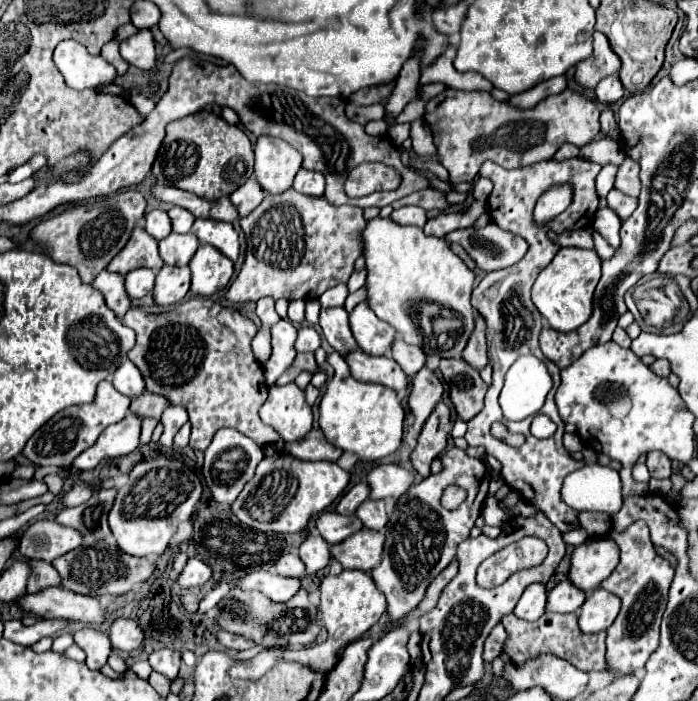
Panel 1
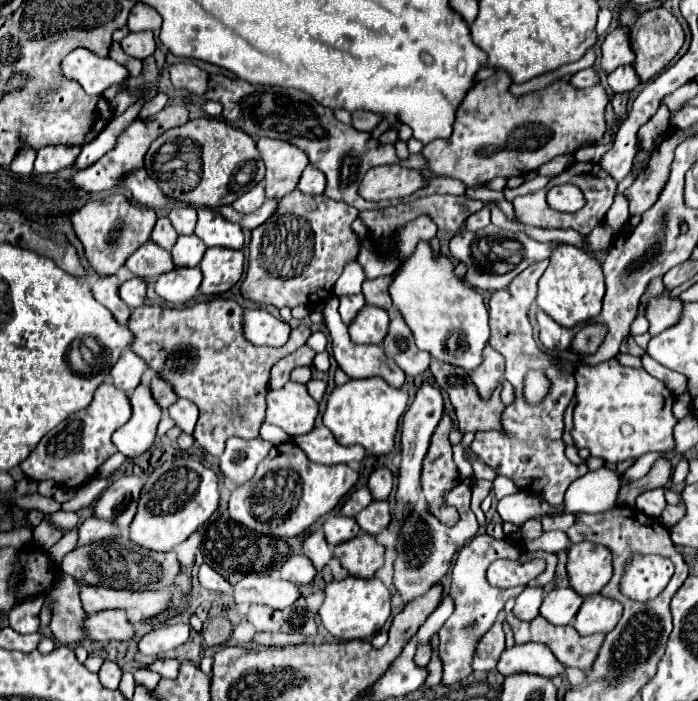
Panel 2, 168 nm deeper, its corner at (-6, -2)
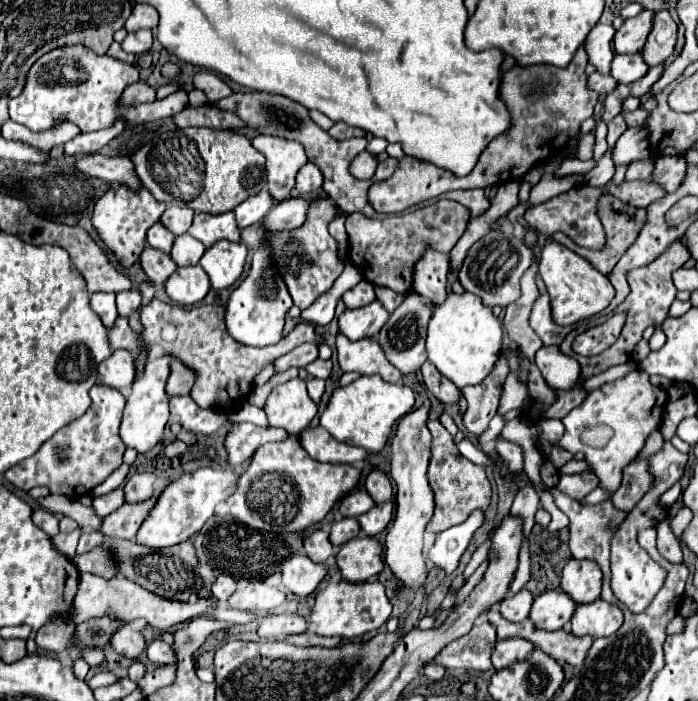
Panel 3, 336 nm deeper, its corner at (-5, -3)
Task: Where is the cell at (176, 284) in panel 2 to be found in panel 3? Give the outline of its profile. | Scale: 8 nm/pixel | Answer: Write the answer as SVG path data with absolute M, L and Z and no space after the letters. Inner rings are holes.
M201 266L177 268L165 282L167 296L181 306L199 304L209 292L209 278Z

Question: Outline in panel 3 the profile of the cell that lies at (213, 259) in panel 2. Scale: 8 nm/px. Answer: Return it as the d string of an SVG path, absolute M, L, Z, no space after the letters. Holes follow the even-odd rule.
M217 242L205 250L199 264L207 272L213 290L229 288L243 272L247 248L243 242Z

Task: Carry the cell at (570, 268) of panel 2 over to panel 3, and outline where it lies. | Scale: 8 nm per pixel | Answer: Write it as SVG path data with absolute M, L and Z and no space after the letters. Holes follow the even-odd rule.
M551 242L541 248L541 260L539 260L539 274L547 286L547 294L551 298L551 312L553 320L559 326L575 324L579 320L585 320L593 314L599 314L609 306L609 302L615 296L615 288L607 280L605 274L595 270L583 256L567 250L563 244Z

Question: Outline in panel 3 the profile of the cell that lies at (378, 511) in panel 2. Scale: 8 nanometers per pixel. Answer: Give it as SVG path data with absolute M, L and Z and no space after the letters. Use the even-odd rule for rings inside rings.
M391 502L375 504L369 512L359 516L357 522L361 524L361 530L367 536L375 536L375 534L379 534L379 532L383 532L387 528L387 524L391 522L391 514L393 514L393 504Z

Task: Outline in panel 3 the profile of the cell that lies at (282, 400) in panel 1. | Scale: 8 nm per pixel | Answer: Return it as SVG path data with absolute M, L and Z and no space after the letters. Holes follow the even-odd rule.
M301 378L279 384L271 390L265 412L271 426L285 428L289 434L301 434L317 414L317 404L309 398Z

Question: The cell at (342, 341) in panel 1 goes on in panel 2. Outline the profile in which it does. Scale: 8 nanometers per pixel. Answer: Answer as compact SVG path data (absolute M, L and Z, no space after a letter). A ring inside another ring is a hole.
M362 293L352 295L352 297L340 297L340 309L338 309L338 311L340 311L344 323L348 325L348 323L358 315L358 311L360 311L364 305L366 305L366 301L364 301L364 295L362 295Z

